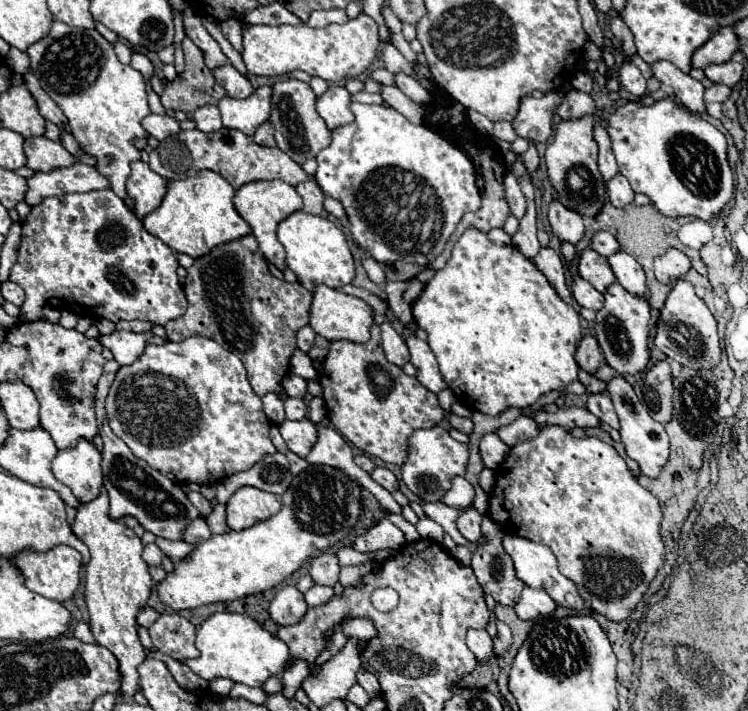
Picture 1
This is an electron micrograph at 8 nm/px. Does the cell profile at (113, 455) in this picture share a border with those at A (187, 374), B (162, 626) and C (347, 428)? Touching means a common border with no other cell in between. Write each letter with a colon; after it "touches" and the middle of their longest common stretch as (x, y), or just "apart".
A: touches (127, 444)
B: apart
C: apart

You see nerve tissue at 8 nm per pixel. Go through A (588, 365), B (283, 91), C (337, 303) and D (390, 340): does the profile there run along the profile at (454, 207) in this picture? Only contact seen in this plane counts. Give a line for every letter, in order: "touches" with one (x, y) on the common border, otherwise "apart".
A: apart
B: touches (327, 145)
C: apart
D: apart

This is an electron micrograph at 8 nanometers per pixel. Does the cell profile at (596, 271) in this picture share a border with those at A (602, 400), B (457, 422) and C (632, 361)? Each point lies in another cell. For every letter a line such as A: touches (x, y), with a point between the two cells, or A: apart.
A: apart
B: apart
C: touches (609, 286)

